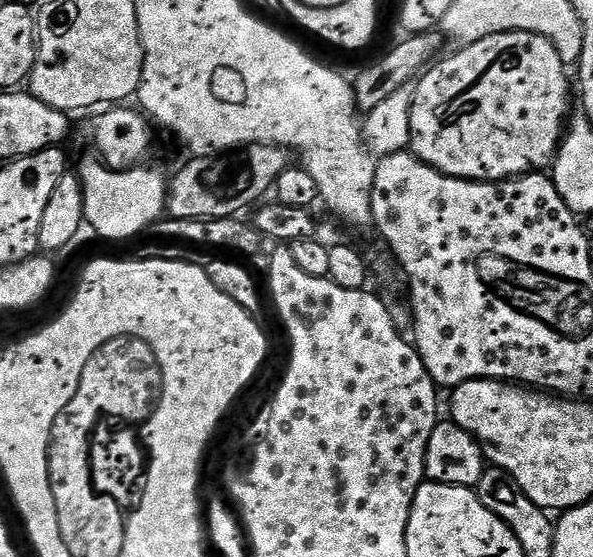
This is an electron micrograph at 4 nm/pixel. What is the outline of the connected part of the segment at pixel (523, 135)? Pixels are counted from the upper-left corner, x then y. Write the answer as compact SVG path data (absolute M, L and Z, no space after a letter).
M512 30L502 34L492 34L483 40L472 42L470 46L462 46L456 52L458 54L453 54L450 58L442 57L436 64L430 65L416 83L411 104L411 136L409 137L411 153L447 176L466 178L472 182L504 182L506 178L520 178L522 174L544 171L557 153L557 147L560 146L567 129L567 119L570 117L571 74L570 71L569 74L565 71L568 70L567 64L559 56L555 44L551 44L551 40L547 40L542 34Z

